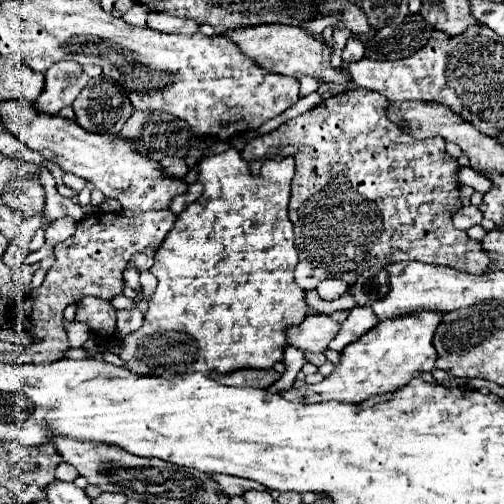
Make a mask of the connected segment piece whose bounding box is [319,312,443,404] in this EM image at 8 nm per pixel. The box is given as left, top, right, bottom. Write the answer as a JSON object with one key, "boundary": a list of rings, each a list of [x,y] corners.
{"boundary":[[[421,312],[419,316],[379,322],[363,338],[351,342],[347,348],[341,350],[341,362],[319,386],[319,402],[343,400],[359,404],[371,396],[395,392],[421,372],[433,370],[437,352],[431,340],[441,318],[441,312]]]}

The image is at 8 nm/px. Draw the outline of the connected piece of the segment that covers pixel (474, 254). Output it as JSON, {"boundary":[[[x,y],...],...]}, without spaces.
{"boundary":[[[357,88],[357,90],[347,90],[341,92],[337,96],[331,96],[327,100],[323,100],[321,104],[317,104],[315,108],[307,110],[305,114],[287,120],[285,124],[281,124],[277,130],[265,134],[265,136],[257,136],[253,138],[253,142],[249,142],[241,156],[247,162],[253,162],[257,158],[263,158],[263,154],[271,154],[271,156],[291,156],[295,158],[295,178],[291,184],[291,202],[289,202],[289,218],[295,226],[295,248],[299,250],[299,264],[295,268],[295,280],[303,290],[311,290],[315,288],[321,280],[325,278],[341,278],[347,284],[353,284],[367,268],[375,266],[375,264],[393,264],[393,262],[409,262],[409,260],[419,260],[425,264],[437,264],[437,266],[451,266],[459,272],[467,272],[467,274],[483,274],[489,270],[489,256],[483,250],[481,242],[475,242],[467,236],[467,232],[457,230],[451,222],[451,212],[459,210],[461,202],[459,202],[459,180],[457,180],[457,172],[459,172],[459,164],[453,156],[449,156],[445,152],[445,140],[443,138],[427,138],[427,140],[417,140],[411,134],[407,134],[401,126],[393,124],[387,118],[387,98],[381,96],[379,92],[373,90],[365,90],[365,88]]]}

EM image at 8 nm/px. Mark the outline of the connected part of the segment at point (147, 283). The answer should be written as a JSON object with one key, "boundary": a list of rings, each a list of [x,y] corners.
{"boundary":[[[150,271],[140,273],[140,284],[143,287],[145,299],[149,302],[157,286],[157,279]]]}

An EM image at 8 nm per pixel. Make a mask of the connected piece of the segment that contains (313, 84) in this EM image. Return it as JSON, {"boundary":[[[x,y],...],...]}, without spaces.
{"boundary":[[[302,76],[299,79],[299,83],[300,83],[299,91],[300,98],[310,94],[311,92],[316,91],[321,85],[320,80],[317,80],[316,78],[309,76]]]}

